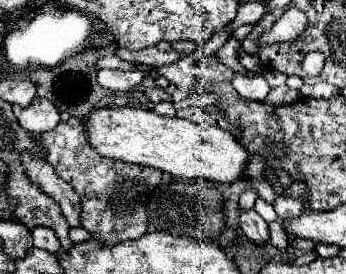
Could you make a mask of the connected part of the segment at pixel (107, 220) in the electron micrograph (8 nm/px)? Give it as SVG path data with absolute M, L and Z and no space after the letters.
M76 118L60 122L52 132L40 134L38 142L42 142L42 146L46 146L48 150L46 162L52 164L56 174L80 194L82 228L90 232L94 240L100 240L104 246L116 246L124 240L140 238L146 232L146 202L150 192L160 184L162 178L162 172L158 168L102 158L88 144L84 122Z

